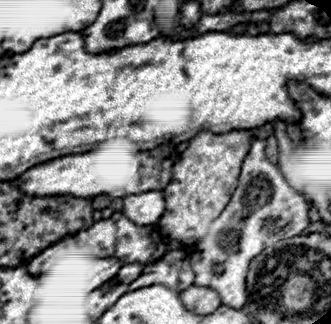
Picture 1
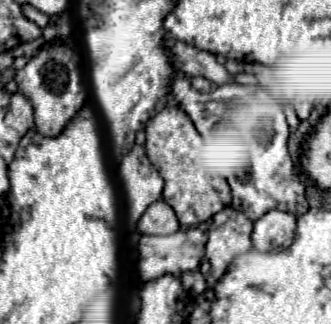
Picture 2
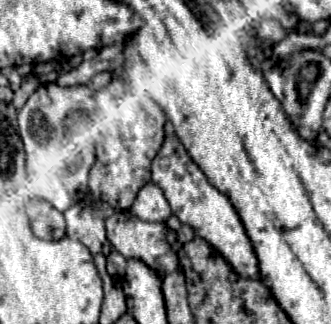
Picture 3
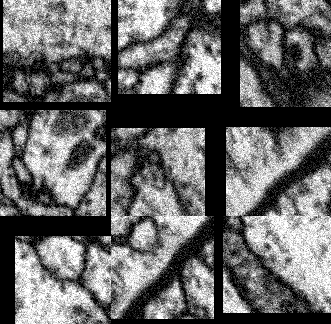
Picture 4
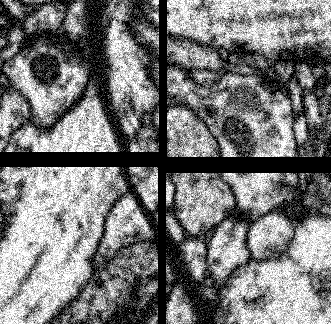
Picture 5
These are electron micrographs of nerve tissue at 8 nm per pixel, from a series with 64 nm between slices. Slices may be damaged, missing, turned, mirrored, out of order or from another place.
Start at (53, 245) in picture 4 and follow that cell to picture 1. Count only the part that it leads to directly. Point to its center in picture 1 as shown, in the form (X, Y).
(202, 300)

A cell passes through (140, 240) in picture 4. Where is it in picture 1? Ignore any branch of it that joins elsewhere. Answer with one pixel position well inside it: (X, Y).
(144, 208)

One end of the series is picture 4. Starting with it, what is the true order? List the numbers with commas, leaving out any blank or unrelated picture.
4, 5, 2, 3, 1

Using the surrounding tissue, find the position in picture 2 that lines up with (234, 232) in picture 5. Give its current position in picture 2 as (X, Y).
(233, 224)

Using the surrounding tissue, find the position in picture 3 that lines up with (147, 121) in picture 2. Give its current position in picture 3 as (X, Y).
(160, 106)

